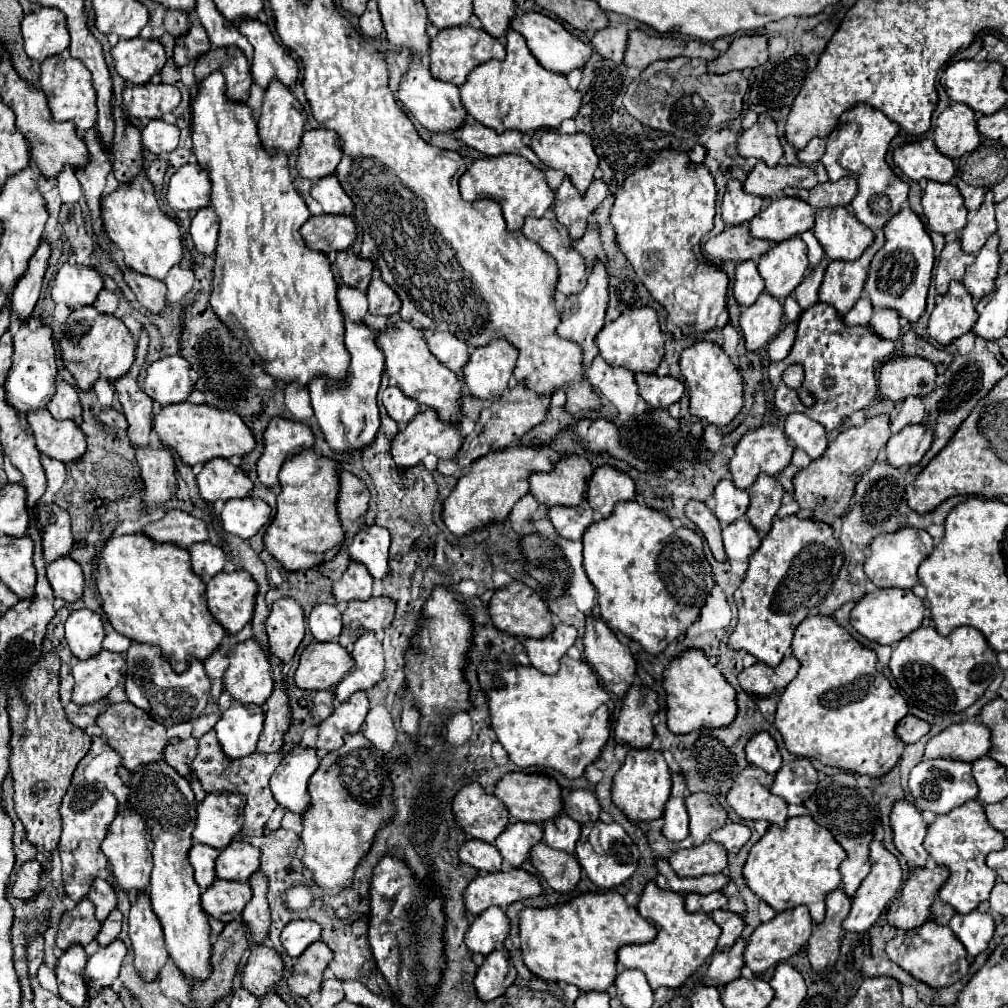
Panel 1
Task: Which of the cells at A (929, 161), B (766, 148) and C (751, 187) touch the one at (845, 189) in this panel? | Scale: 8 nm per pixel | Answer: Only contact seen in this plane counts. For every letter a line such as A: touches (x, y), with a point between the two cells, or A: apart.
A: apart
B: apart
C: touches (799, 188)

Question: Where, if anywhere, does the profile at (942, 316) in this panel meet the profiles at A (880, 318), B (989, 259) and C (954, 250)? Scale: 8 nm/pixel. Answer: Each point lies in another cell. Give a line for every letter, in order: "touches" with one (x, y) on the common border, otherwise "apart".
A: apart
B: touches (967, 291)
C: touches (948, 286)

